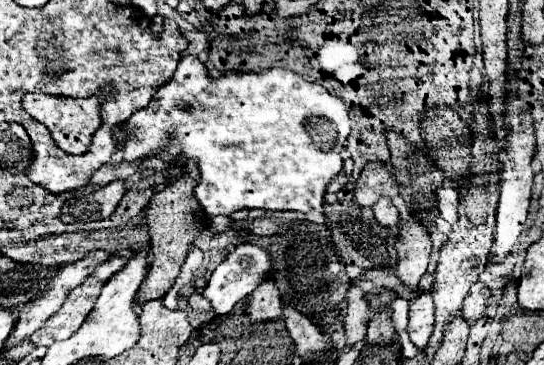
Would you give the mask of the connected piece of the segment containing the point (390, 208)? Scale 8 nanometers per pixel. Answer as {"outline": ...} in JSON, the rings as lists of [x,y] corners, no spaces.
{"outline":[[[379,198],[379,202],[373,206],[373,214],[375,214],[377,222],[387,228],[393,228],[399,224],[399,214],[389,198]]]}

